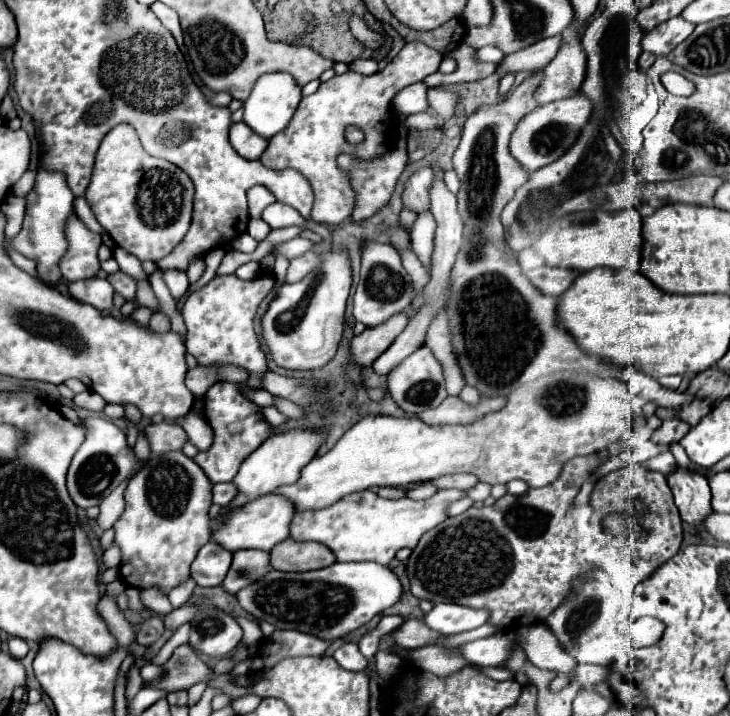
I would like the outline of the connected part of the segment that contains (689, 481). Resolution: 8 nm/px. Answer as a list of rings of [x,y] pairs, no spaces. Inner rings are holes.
[[[674,465],[674,471],[668,475],[668,485],[674,493],[674,501],[680,509],[682,519],[686,523],[696,525],[698,531],[702,531],[702,519],[712,511],[712,493],[708,487],[708,477],[692,469]]]

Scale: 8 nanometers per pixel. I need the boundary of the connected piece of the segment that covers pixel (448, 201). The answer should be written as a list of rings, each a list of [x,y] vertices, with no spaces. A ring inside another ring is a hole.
[[[436,181],[432,187],[432,215],[436,219],[436,235],[434,235],[434,251],[430,257],[430,283],[428,295],[430,299],[442,299],[442,285],[456,261],[460,243],[462,243],[462,219],[458,213],[458,199],[452,195],[442,181]]]

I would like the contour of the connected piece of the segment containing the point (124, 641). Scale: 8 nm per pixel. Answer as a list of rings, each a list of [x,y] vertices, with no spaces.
[[[104,595],[98,603],[98,613],[102,615],[102,619],[110,625],[112,633],[116,635],[118,643],[122,647],[130,647],[132,643],[136,643],[136,633],[132,629],[132,625],[128,623],[128,619],[124,617],[124,611],[118,609],[116,605],[116,597],[112,595]]]

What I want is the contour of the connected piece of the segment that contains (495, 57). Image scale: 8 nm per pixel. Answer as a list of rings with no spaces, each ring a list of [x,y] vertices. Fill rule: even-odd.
[[[485,46],[477,50],[476,57],[478,57],[480,61],[484,59],[484,62],[498,63],[498,61],[504,57],[504,53],[495,46]]]

